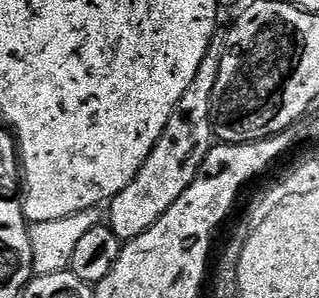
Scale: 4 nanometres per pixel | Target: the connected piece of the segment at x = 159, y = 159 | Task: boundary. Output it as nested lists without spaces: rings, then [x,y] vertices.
[[[214,36],[203,63],[199,63],[195,79],[191,79],[191,87],[187,87],[183,99],[179,99],[163,135],[155,143],[139,175],[135,175],[135,179],[131,179],[131,183],[127,183],[127,187],[123,187],[123,191],[119,191],[119,195],[108,202],[107,224],[121,242],[134,241],[136,237],[143,235],[143,231],[150,229],[168,211],[171,203],[175,203],[175,199],[179,199],[179,195],[183,195],[183,191],[187,191],[187,187],[191,187],[193,180],[200,175],[203,163],[215,144],[211,99],[224,54],[225,37]]]

